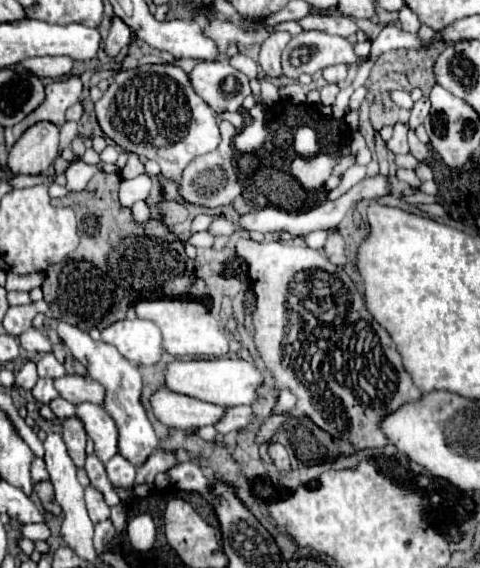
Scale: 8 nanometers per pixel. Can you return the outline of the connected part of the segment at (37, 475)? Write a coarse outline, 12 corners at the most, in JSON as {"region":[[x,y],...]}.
{"region":[[35,458],[31,464],[33,482],[49,480],[43,458]]}

